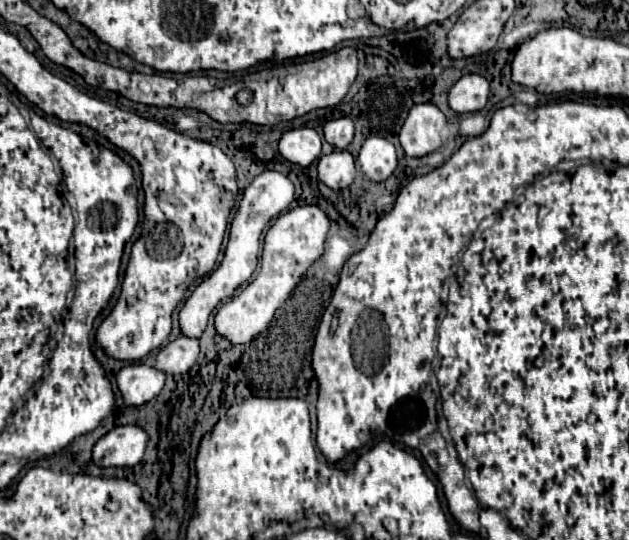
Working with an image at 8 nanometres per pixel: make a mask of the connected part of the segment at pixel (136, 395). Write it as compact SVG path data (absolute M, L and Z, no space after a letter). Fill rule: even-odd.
M145 362L125 366L117 374L117 384L123 394L123 400L131 406L141 406L159 396L165 386L165 380L167 374L163 370L157 370L155 366L149 366Z

